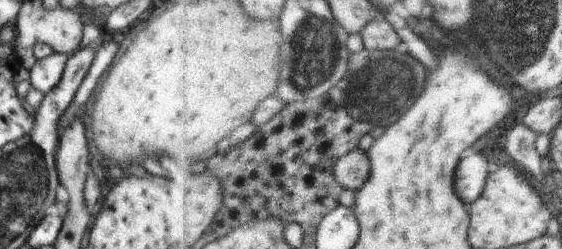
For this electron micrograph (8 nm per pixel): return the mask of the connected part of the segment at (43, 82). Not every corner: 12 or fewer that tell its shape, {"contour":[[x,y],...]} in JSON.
{"contour":[[54,52],[28,69],[44,95],[61,81],[69,57]]}

